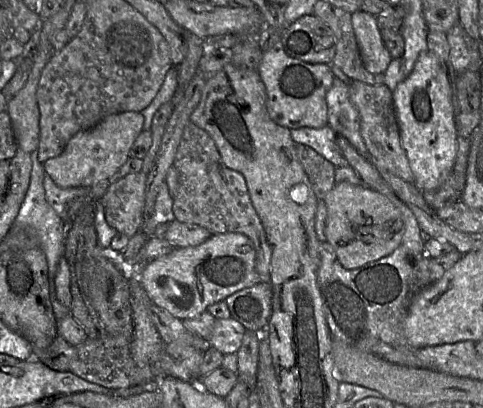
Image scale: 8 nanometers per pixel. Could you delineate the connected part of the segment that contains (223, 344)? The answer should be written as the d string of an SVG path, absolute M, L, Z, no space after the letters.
M232 317L216 319L211 336L206 339L211 348L223 355L237 354L247 329Z

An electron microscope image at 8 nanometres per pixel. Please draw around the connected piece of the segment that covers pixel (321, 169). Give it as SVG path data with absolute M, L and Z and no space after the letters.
M297 143L296 151L316 197L324 200L335 185L336 167L311 147Z

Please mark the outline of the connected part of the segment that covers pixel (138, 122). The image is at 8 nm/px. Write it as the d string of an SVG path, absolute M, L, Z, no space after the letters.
M141 112L108 115L92 128L77 132L60 155L43 162L44 173L61 188L90 188L100 181L110 179L130 158L130 149L143 131L143 124L144 116Z

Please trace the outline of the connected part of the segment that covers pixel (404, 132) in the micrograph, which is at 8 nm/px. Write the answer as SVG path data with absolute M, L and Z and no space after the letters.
M429 51L419 55L411 74L393 91L396 119L415 186L422 191L439 189L456 162L457 130L454 121L452 88L448 74Z

